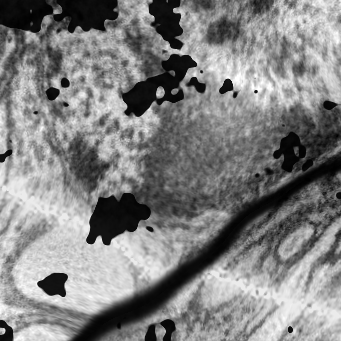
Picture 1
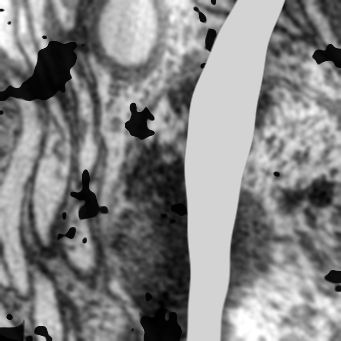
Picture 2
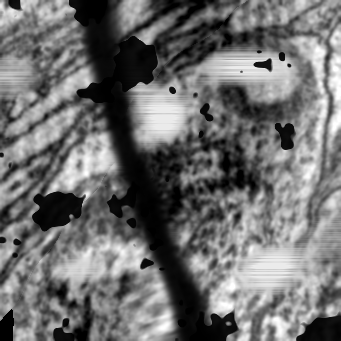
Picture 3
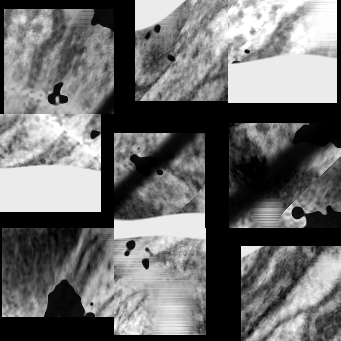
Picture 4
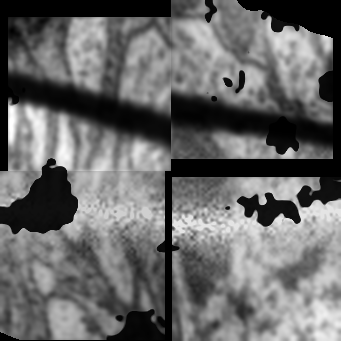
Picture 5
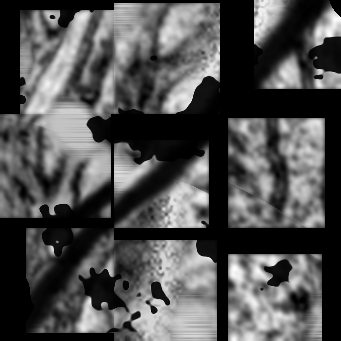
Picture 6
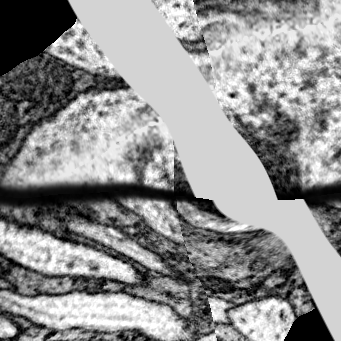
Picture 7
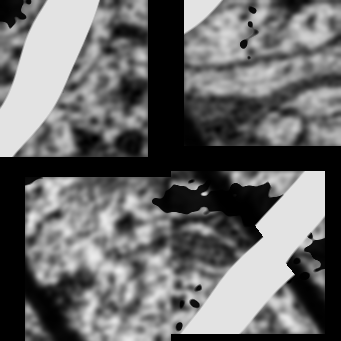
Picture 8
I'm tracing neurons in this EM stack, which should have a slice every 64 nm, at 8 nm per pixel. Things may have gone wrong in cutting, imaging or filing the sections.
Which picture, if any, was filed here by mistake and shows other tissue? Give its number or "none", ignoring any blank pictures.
8

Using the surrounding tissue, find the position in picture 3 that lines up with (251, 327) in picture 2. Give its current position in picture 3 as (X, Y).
(92, 259)

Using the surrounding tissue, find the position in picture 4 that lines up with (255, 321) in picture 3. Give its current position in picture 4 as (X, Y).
(60, 23)

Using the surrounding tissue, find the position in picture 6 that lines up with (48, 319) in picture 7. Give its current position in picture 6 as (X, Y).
(52, 73)

